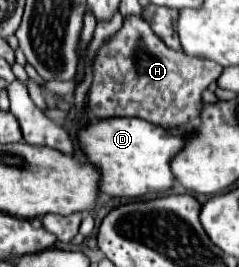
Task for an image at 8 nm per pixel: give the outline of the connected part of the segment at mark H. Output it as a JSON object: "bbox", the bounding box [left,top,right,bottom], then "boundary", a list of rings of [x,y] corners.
{"bbox":[88,16,222,128],"boundary":[[[124,16],[122,28],[108,38],[92,60],[92,84],[88,90],[88,112],[98,118],[136,116],[162,128],[182,128],[198,120],[202,92],[218,80],[222,66],[170,50],[140,16]]]}

